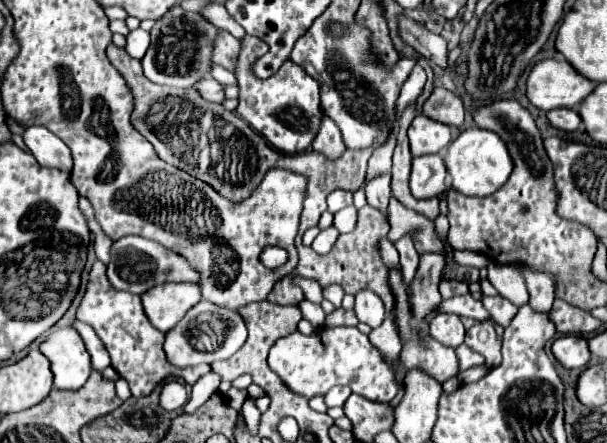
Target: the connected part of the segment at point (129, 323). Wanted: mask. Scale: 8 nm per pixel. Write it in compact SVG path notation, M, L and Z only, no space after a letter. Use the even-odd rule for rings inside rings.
M98 260L92 266L90 272L90 282L84 294L84 300L76 312L76 318L90 324L96 334L100 336L100 340L104 342L110 358L112 358L112 368L118 372L120 378L124 378L130 384L132 396L140 398L140 396L150 396L150 392L164 380L168 378L184 378L186 384L194 386L198 378L202 378L204 374L210 372L210 366L200 364L200 366L192 366L192 368L176 368L166 360L164 354L164 334L158 332L146 318L140 296L130 294L130 292L122 292L110 284L108 276L106 276L106 266Z

